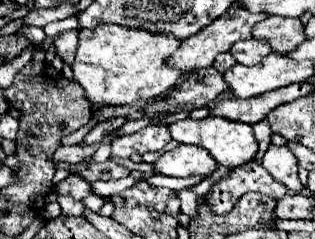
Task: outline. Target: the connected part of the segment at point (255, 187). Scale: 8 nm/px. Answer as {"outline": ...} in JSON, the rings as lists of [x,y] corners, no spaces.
{"outline":[[[248,162],[232,170],[232,174],[208,192],[208,200],[216,214],[226,214],[248,192],[260,192],[270,198],[284,198],[288,188],[276,182],[258,162]]]}

